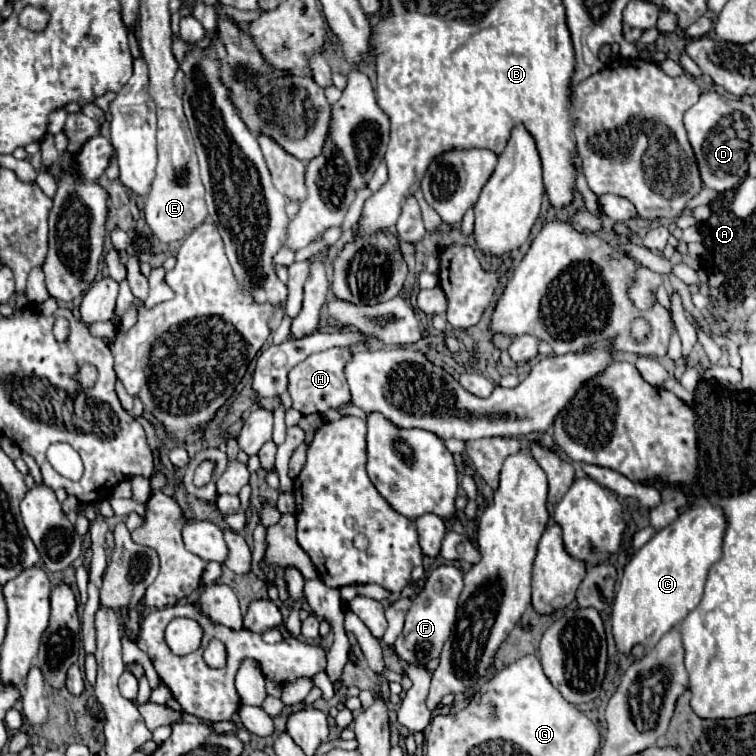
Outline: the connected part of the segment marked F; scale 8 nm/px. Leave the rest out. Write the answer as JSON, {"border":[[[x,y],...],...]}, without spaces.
{"border":[[[441,565],[427,577],[423,591],[411,599],[413,605],[405,615],[403,633],[395,641],[395,653],[399,659],[413,665],[425,665],[427,661],[439,657],[443,643],[449,639],[451,627],[455,625],[457,619],[455,611],[457,611],[457,599],[461,589],[463,589],[463,575],[459,569],[451,565]]]}

